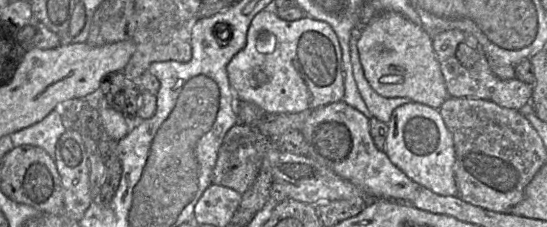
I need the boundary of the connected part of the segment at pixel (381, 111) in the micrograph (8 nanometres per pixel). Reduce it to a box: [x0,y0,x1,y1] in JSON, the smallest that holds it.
[350,18,410,124]

